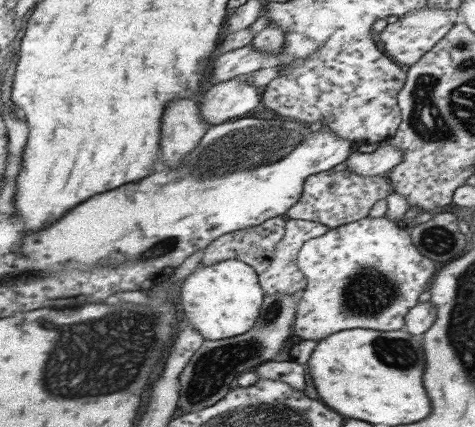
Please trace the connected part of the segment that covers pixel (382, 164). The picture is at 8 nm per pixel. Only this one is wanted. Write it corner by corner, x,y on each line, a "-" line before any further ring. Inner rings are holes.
380,141
378,148
370,153
361,153
356,150
345,161
346,168
362,177
372,177
388,172
402,159
401,151
386,141

